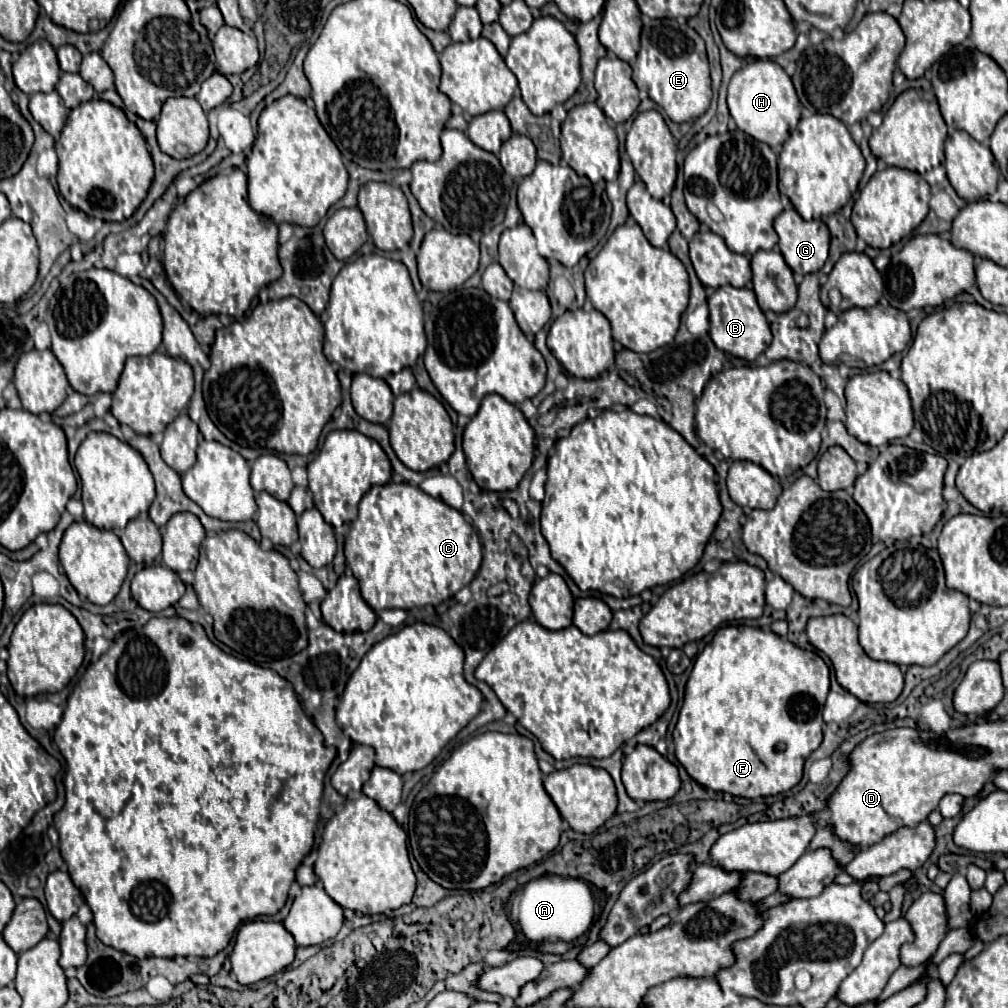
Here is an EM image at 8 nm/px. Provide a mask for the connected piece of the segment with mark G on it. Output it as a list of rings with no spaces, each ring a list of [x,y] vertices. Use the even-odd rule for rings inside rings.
[[[787,207],[775,219],[775,231],[779,235],[779,249],[785,263],[793,273],[815,273],[819,271],[829,255],[829,229],[823,221],[805,221],[801,215]]]

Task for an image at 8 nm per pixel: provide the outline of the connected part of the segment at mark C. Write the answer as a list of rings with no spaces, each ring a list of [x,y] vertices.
[[[387,483],[367,491],[359,503],[359,517],[353,521],[344,544],[346,564],[359,579],[361,595],[367,605],[379,613],[383,609],[415,609],[439,605],[451,599],[461,587],[469,585],[481,567],[481,543],[463,517],[463,513],[443,505],[435,497],[427,497],[419,487],[409,483]]]

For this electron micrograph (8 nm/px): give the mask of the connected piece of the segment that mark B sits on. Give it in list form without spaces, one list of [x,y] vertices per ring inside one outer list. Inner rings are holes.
[[[723,285],[715,289],[715,293],[707,299],[707,303],[711,313],[709,335],[719,351],[731,353],[733,357],[739,357],[745,361],[755,361],[757,355],[767,349],[767,345],[771,343],[771,329],[751,289],[745,289],[745,287],[737,289],[731,285]]]

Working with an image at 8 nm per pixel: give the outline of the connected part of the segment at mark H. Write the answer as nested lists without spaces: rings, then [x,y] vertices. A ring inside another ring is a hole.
[[[750,59],[743,69],[731,77],[729,93],[727,93],[727,105],[729,113],[735,119],[737,127],[751,135],[757,141],[767,143],[769,147],[781,145],[789,133],[797,127],[801,105],[795,95],[795,87],[791,83],[791,77],[773,61],[769,59]]]

